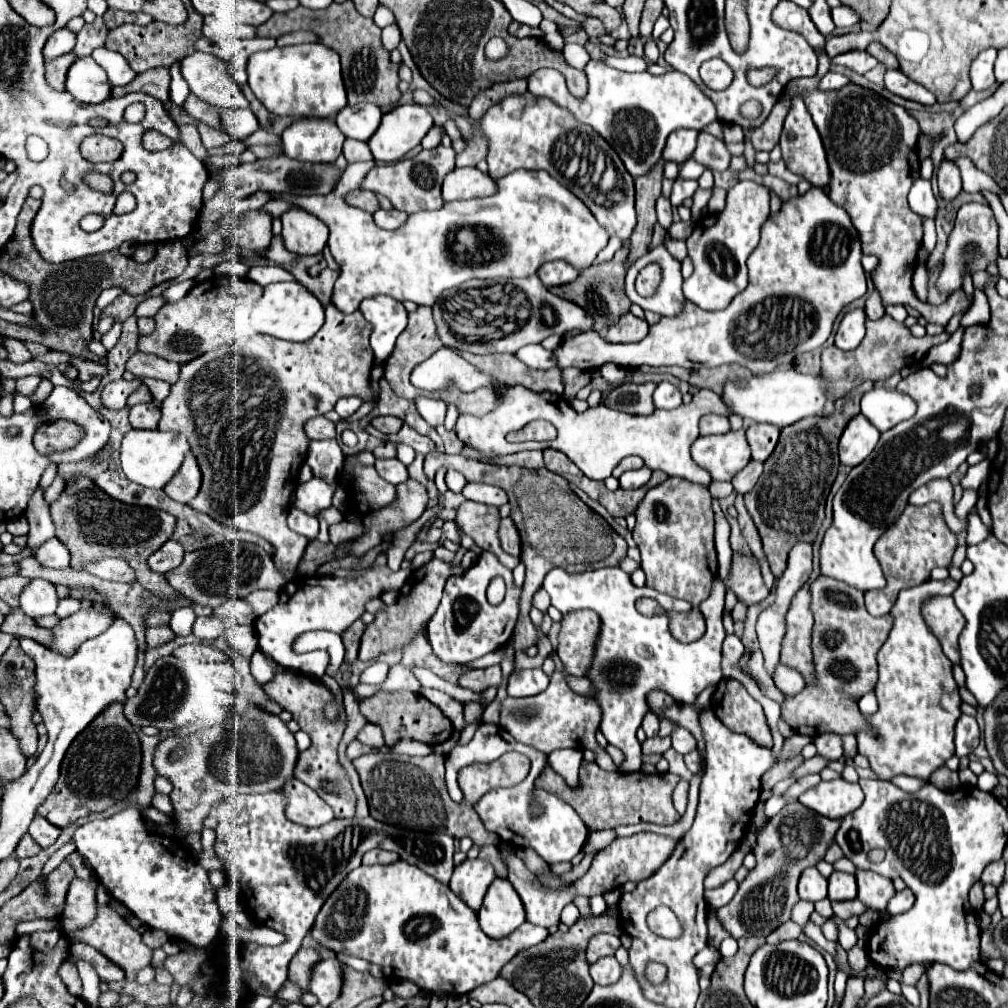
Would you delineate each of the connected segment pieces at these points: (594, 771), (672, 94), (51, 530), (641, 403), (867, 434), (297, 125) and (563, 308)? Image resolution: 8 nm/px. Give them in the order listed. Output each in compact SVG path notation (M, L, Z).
M583 760L581 764L577 788L571 788L549 764L545 764L541 776L535 780L537 788L547 790L549 794L555 794L557 798L573 806L573 810L581 816L581 820L587 824L589 830L603 830L603 828L641 822L659 824L659 826L675 824L679 820L679 814L673 808L671 794L677 782L679 782L679 776L673 776L669 772L667 774L605 772L595 762L587 762L587 760Z
M589 60L585 74L589 78L589 92L581 100L569 94L563 74L551 68L541 68L529 76L529 90L537 92L537 96L549 96L559 106L571 110L579 122L593 126L593 130L599 132L615 148L633 178L647 174L653 168L663 152L667 136L673 130L703 130L707 124L717 120L717 112L711 100L707 100L697 84L681 72L671 70L663 76L653 76L649 72L631 74L609 68L599 60Z
M37 488L33 498L29 500L27 504L27 510L25 510L25 518L29 522L29 540L27 540L27 548L31 550L31 554L35 556L37 548L41 544L45 544L47 540L55 538L55 526L51 522L51 516L49 516L49 508L47 504L43 502L43 492Z
M655 382L623 384L609 394L605 406L615 408L619 412L627 412L627 414L651 414L655 410L651 400L655 388L657 388Z
M861 414L849 420L839 440L839 458L845 466L861 464L877 446L881 432Z
M301 118L281 134L283 154L303 162L333 164L343 150L345 136L333 120Z
M537 276L523 278L523 280L515 280L515 284L519 284L519 288L525 292L525 296L527 296L527 300L529 300L529 304L531 304L531 316L529 316L527 324L525 324L519 332L513 332L513 334L509 334L509 336L505 336L505 338L499 338L499 340L471 342L471 344L469 344L469 342L457 340L447 322L436 323L437 332L442 342L447 346L451 346L451 348L467 350L467 352L473 352L473 354L495 354L495 352L497 352L497 354L503 354L503 352L513 354L513 352L517 352L521 346L539 344L539 342L543 342L543 340L545 340L547 336L551 336L551 334L563 336L565 332L571 332L571 330L581 330L581 332L585 332L585 330L591 330L591 328L593 328L595 318L593 318L587 310L579 308L575 302L567 302L567 300L563 300L563 298L559 298L559 296L555 296L555 294L551 294L551 292L543 286L543 282L541 282Z

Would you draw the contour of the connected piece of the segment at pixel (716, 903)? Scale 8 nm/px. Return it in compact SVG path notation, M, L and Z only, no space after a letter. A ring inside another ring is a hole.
M727 880L727 882L725 882L723 886L719 886L719 888L705 890L705 900L707 900L709 908L717 910L717 908L729 904L731 898L735 896L735 892L737 892L737 882L735 882L735 880Z

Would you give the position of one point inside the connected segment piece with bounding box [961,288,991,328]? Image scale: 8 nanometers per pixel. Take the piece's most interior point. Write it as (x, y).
(979, 312)

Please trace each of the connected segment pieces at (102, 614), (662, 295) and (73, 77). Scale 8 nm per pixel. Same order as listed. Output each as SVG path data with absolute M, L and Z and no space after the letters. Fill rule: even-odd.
M91 606L87 610L79 610L77 614L63 618L55 628L55 642L49 646L61 654L71 654L75 652L75 648L89 640L99 636L101 632L105 632L113 622L117 620L115 612L107 612L101 610L99 606Z
M661 244L657 248L651 248L643 258L639 258L625 276L625 292L633 304L639 304L643 310L651 310L659 316L677 316L683 310L683 304L687 298L683 296L681 290L681 262L675 260L667 248ZM649 262L659 262L663 268L663 280L659 290L651 298L643 298L635 292L635 278L639 270L649 264Z
M91 56L77 58L71 64L67 70L65 88L75 100L87 104L99 104L111 94L111 84L105 70Z

